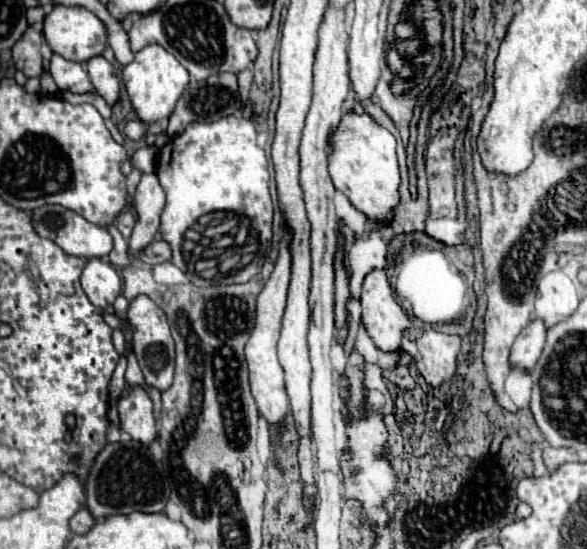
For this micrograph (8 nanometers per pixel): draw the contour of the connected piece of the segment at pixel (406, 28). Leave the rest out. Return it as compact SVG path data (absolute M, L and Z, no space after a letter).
M404 21L404 23L396 25L396 37L398 39L412 39L416 35L418 35L418 29L416 29L414 21Z

